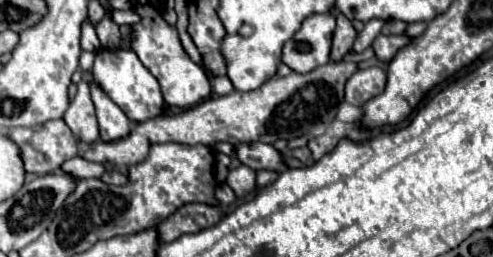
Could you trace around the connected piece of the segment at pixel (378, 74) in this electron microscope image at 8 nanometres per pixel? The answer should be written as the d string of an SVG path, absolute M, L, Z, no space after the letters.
M372 66L366 70L358 70L346 82L346 102L354 106L362 106L370 98L382 94L386 88L386 70Z

